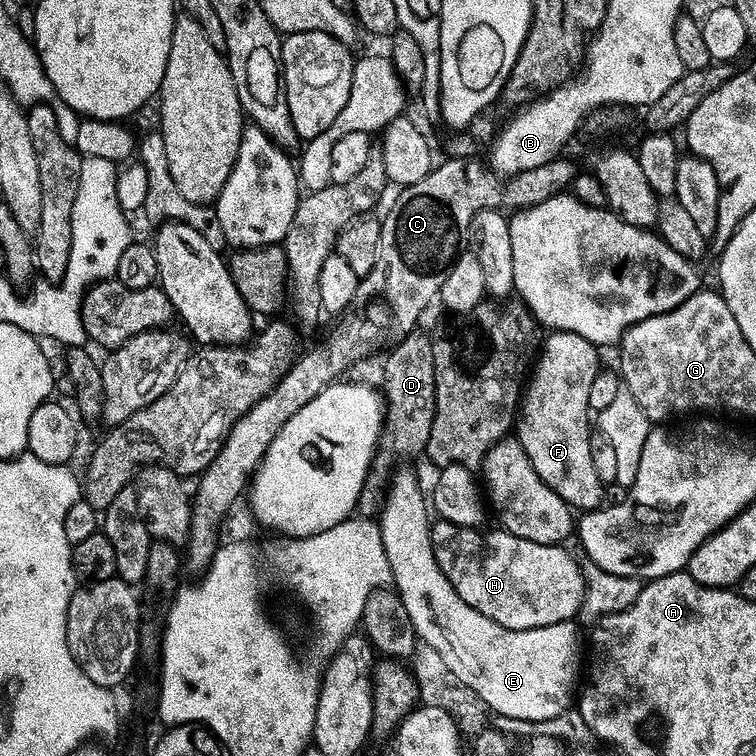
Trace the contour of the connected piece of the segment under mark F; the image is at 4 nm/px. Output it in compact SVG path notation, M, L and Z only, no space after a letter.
M552 332L543 341L542 351L534 364L534 371L526 384L522 396L522 415L518 420L518 439L526 450L526 458L534 466L538 478L568 503L569 508L587 514L595 512L605 503L606 486L594 470L594 458L590 455L590 438L593 429L588 428L576 412L563 416L556 412L552 416L552 396L588 396L596 379L600 376L601 349L595 344L578 338L578 334Z

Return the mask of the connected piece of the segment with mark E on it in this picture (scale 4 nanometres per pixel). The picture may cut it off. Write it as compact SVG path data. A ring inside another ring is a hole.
M397 471L392 477L378 523L382 542L386 546L386 558L392 567L392 584L405 603L419 639L434 646L455 677L474 690L486 708L495 715L497 712L508 720L521 720L524 724L544 724L547 720L558 719L571 704L573 707L578 692L576 675L580 672L580 632L575 628L577 625L569 622L534 630L506 630L506 626L498 626L498 622L486 618L486 614L478 614L474 606L466 606L434 558L432 524L428 520L428 512L430 514L429 501L424 501L424 492L415 474Z

